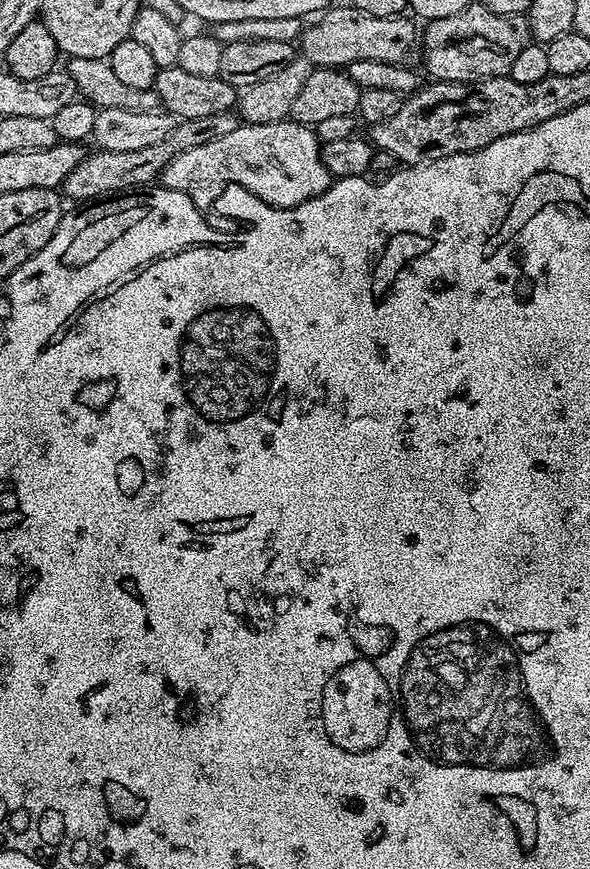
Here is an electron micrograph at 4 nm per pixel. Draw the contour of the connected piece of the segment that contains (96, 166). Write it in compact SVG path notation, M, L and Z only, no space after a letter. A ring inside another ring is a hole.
M235 111L222 114L210 114L207 118L194 118L193 120L181 120L162 138L162 142L155 146L146 146L142 150L125 150L123 152L101 152L92 150L85 155L74 170L64 180L62 192L72 202L95 202L101 198L115 196L121 192L139 189L153 183L152 179L163 173L165 166L171 160L178 158L178 154L186 154L186 150L194 150L194 146L206 146L206 142L215 142L218 138L226 138L233 130L241 126L241 119Z

